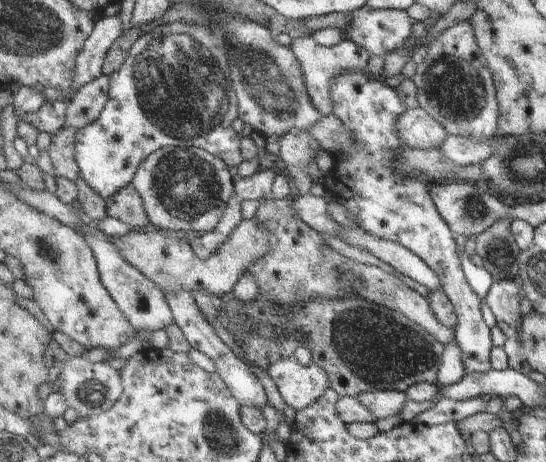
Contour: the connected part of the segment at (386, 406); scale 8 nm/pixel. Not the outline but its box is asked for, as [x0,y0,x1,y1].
[357,390,409,419]

